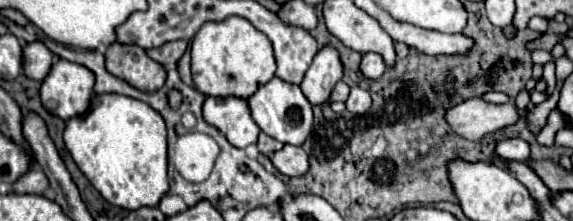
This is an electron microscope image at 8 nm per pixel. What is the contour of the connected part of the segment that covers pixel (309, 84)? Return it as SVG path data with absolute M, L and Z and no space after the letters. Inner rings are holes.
M323 47L315 55L299 87L311 105L323 105L329 103L331 91L335 83L341 79L341 75L343 67L339 61L339 53L333 47Z

